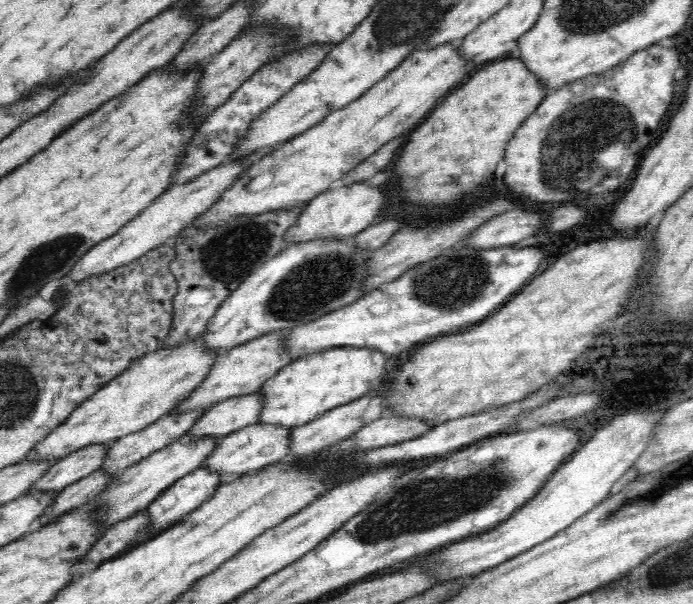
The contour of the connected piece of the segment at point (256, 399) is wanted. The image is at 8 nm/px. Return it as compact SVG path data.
M262 391L227 398L209 408L196 422L184 439L216 437L218 440L235 430L257 423L264 408Z

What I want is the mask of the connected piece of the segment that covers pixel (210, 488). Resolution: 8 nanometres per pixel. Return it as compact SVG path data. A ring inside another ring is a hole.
M206 467L197 468L194 472L177 480L172 486L168 487L154 502L148 506L148 513L150 513L150 521L152 526L138 536L138 542L144 542L158 533L169 529L172 525L179 523L183 516L190 514L196 510L204 501L207 501L215 492L224 478L220 473L207 470Z

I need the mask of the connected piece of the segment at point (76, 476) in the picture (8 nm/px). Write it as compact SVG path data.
M92 443L72 451L54 462L48 472L32 484L30 491L56 491L56 494L62 492L67 486L99 470L106 460L108 448L108 443Z

